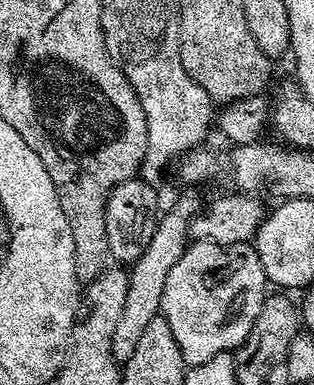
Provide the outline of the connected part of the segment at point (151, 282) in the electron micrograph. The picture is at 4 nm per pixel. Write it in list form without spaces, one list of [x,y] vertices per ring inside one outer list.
[[[184,194],[168,211],[161,213],[156,219],[154,236],[150,236],[150,244],[146,244],[146,252],[131,263],[128,270],[128,287],[126,302],[122,304],[122,316],[118,319],[110,340],[110,352],[118,364],[126,363],[134,356],[134,344],[138,344],[138,336],[142,336],[142,328],[150,324],[160,314],[162,304],[162,288],[166,286],[166,276],[170,276],[170,268],[178,264],[182,252],[190,245],[192,220],[200,213],[202,201],[196,194]]]

